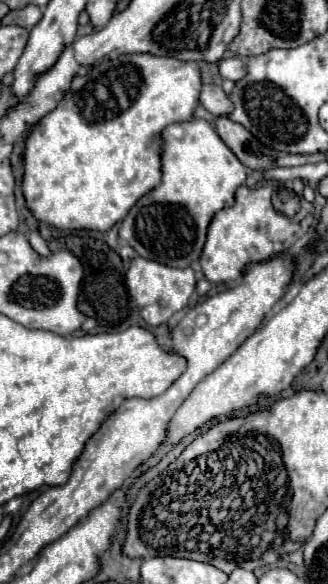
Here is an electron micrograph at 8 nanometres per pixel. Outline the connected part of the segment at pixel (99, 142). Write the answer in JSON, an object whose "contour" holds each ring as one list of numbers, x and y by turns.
{"contour":[[150,53,120,55,100,63,86,75,72,81,58,107,44,115,32,129,24,149,26,205,34,217,58,229,94,229,108,231,122,221,134,203,156,189,162,177,162,131,172,123,190,121,200,103,202,73,196,61,156,57]]}

